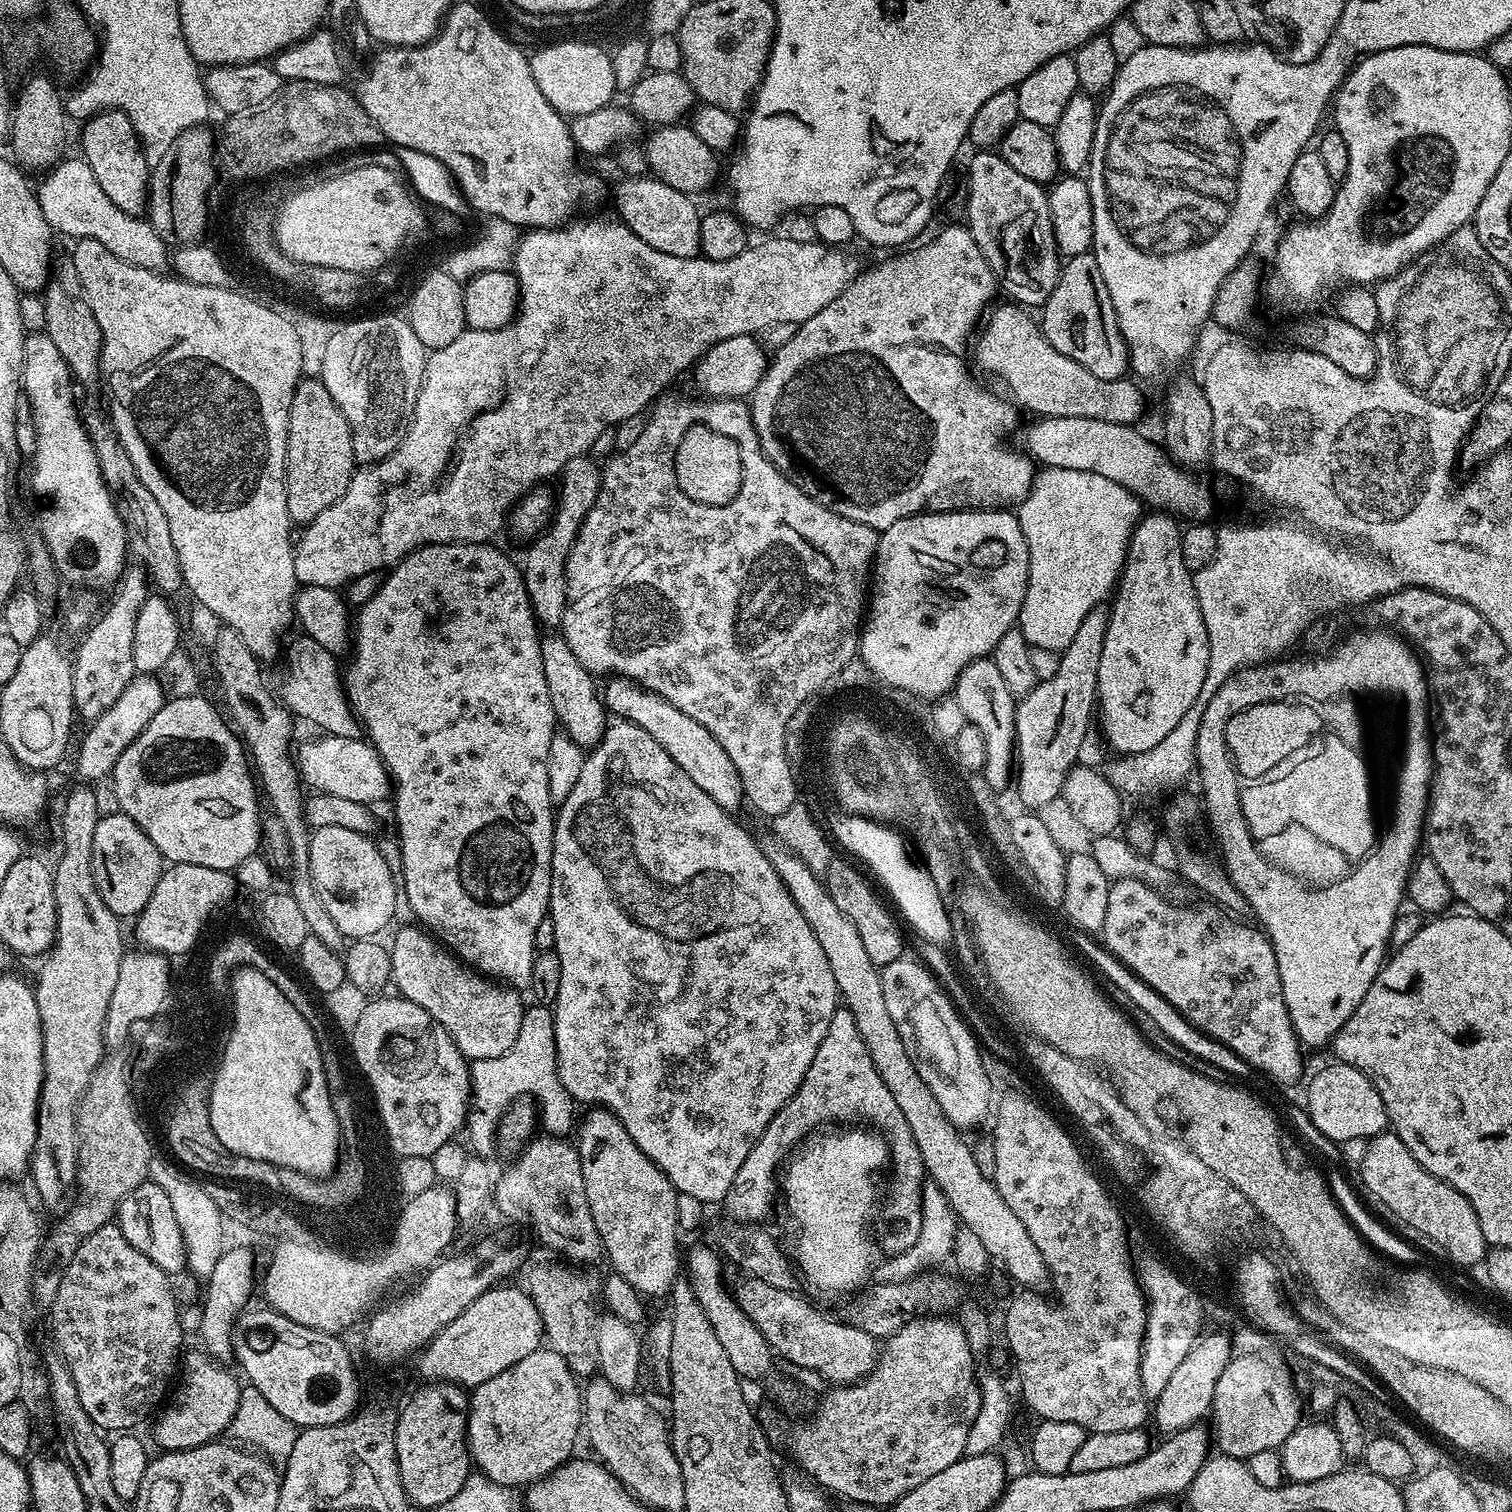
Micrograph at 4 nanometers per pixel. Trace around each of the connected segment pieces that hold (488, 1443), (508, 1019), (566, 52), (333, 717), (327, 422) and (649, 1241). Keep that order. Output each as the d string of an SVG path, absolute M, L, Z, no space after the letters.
M541 1346L534 1354L526 1354L522 1362L514 1362L510 1370L502 1370L490 1382L471 1389L468 1406L468 1451L470 1460L496 1484L531 1486L559 1468L573 1455L572 1447L582 1436L584 1401L578 1377L566 1359L549 1346Z
M404 926L390 940L392 984L404 999L422 1006L450 1034L469 1061L498 1058L514 1046L526 1007L521 993L461 962L435 936L420 926Z
M587 39L562 41L561 44L546 44L535 49L531 53L530 70L534 74L534 82L538 82L538 90L546 97L546 102L554 106L561 116L571 118L582 114L594 114L594 110L602 110L613 103L612 95L618 92L616 79L614 78L614 66L611 55L603 52L596 44L588 44Z
M303 634L297 635L298 638L292 645L287 645L286 656L288 652L288 665L284 668L284 677L280 680L280 688L278 687L278 699L293 717L309 720L312 724L320 727L321 733L329 736L337 736L338 738L361 738L362 729L360 720L356 716L356 711L350 706L348 694L344 690L344 677L341 669L336 669L337 657L322 646L318 646L318 642L314 642L314 638Z
M318 378L301 379L294 390L294 398L288 415L288 462L284 473L284 485L286 486L286 506L288 516L293 525L307 526L312 523L326 506L338 502L346 494L346 490L352 481L352 473L357 471L358 461L352 445L352 431L346 422L346 414L330 398L330 390Z
M599 1106L585 1111L578 1124L578 1135L574 1143L576 1152L582 1162L582 1178L586 1186L586 1202L590 1206L590 1214L594 1218L594 1226L598 1226L598 1234L604 1243L604 1256L612 1263L611 1271L623 1278L635 1292L645 1298L651 1296L667 1297L672 1290L672 1283L682 1272L682 1260L676 1257L676 1236L678 1237L678 1202L677 1190L666 1178L666 1174L626 1134L626 1126L608 1111Z

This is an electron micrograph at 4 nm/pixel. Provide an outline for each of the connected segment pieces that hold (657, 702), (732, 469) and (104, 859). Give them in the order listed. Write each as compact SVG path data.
M612 678L608 682L602 688L605 709L611 715L612 712L616 715L613 717L642 726L646 734L650 734L654 742L658 742L658 746L662 746L662 750L666 750L666 754L670 754L670 758L674 758L674 762L678 762L678 766L682 766L682 770L690 774L691 780L699 788L706 790L706 794L710 794L710 798L714 798L718 806L722 806L722 810L739 813L740 803L745 803L746 800L742 778L738 774L738 766L730 762L730 754L722 750L718 738L714 738L714 734L710 734L710 730L706 730L702 722L694 722L690 714L682 714L678 706L666 702L666 698L657 692L641 688L639 684L623 678Z
M692 424L675 452L675 480L679 489L702 505L728 505L741 489L742 460L740 444L728 435L704 424Z
M116 810L114 814L101 815L94 830L91 850L92 876L99 896L115 916L124 920L139 915L149 902L154 887L164 872L166 862L154 842L147 838L136 822L128 815Z

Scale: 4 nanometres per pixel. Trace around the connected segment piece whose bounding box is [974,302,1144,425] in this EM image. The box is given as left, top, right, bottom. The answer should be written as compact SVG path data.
M997 303L987 313L975 337L974 352L976 348L977 366L1009 392L1007 395L1017 409L1036 412L1032 414L1040 418L1098 418L1098 422L1137 423L1136 419L1144 412L1144 396L1135 379L1107 380L1090 374L1086 366L1078 366L1074 358L1066 358L1066 354L1058 354L1050 346L1043 327L1037 317L1035 320L1028 313L1031 311L1027 307L1007 303Z

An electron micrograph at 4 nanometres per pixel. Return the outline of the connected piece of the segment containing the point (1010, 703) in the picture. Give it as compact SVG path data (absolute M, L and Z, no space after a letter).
M990 658L975 660L962 670L956 679L954 697L965 715L967 723L978 726L986 742L986 756L982 779L992 790L1009 787L1014 776L1014 753L1016 751L1016 705L1017 697L1006 686L998 666Z

